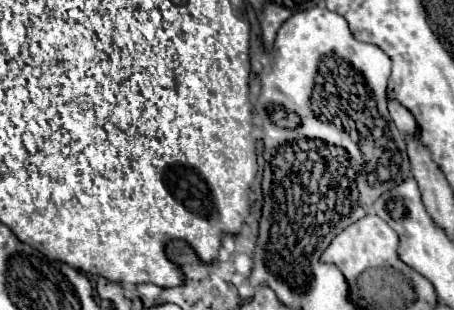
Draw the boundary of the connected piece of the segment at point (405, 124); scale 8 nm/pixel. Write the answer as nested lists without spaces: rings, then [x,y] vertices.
[[[388,99],[388,112],[390,112],[390,116],[392,116],[392,120],[394,120],[394,124],[398,126],[400,132],[410,134],[410,136],[418,136],[420,134],[414,116],[402,104],[398,104],[394,99]]]

